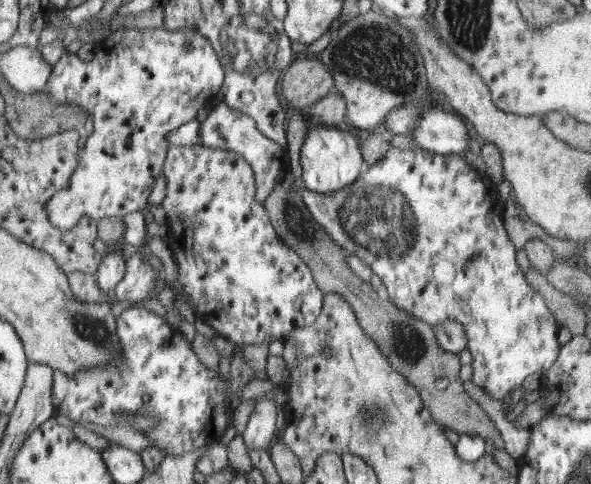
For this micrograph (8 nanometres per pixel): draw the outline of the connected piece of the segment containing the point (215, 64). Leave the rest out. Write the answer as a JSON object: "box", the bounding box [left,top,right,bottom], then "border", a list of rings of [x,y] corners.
{"box":[43,29,225,231],"border":[[[119,29],[98,43],[90,61],[78,59],[69,51],[63,51],[59,56],[43,91],[53,103],[73,103],[81,107],[92,118],[94,130],[79,153],[79,167],[72,175],[70,185],[56,193],[48,203],[51,223],[60,231],[68,231],[88,217],[97,222],[107,217],[123,218],[135,211],[146,211],[152,188],[166,165],[171,146],[167,135],[192,121],[212,95],[221,90],[222,81],[225,81],[211,41],[196,30]]]}

